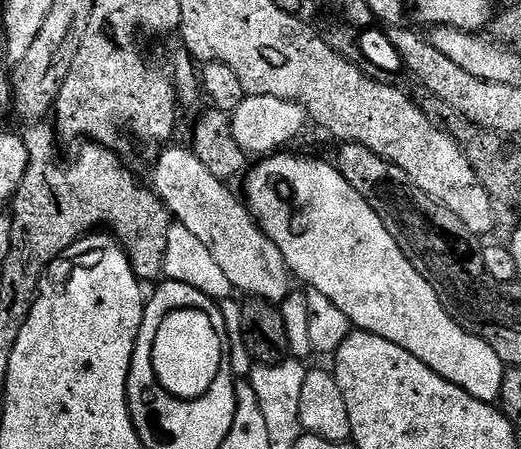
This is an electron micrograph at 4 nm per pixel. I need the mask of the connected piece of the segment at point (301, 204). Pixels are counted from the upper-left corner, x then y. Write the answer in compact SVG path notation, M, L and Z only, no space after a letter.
M272 153L262 161L256 162L259 164L256 167L254 164L246 172L245 202L256 223L259 224L259 228L273 241L273 245L277 245L277 249L281 249L281 257L285 257L287 269L292 276L296 280L304 279L310 290L325 293L325 297L329 297L329 301L333 301L333 305L337 305L337 309L341 309L341 313L345 313L345 317L349 317L352 328L368 331L377 337L385 337L385 341L393 341L393 345L401 345L401 349L413 353L413 357L417 357L425 365L429 365L429 369L433 369L433 373L445 377L445 381L465 389L465 393L477 397L483 403L494 404L499 398L505 364L497 357L497 353L493 353L493 349L489 349L489 345L485 345L485 341L481 341L476 335L471 335L465 329L461 329L461 325L457 325L457 321L441 305L433 285L429 285L429 281L425 281L425 277L421 277L421 273L417 273L417 269L413 269L413 265L405 257L405 253L397 245L397 241L393 241L389 229L385 229L381 217L377 217L377 213L369 205L369 201L365 201L365 197L361 197L361 193L357 193L357 189L353 189L353 185L349 185L349 181L345 181L345 177L334 162L326 163L323 159L306 159L303 155L283 154L287 153Z

